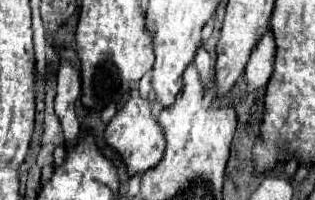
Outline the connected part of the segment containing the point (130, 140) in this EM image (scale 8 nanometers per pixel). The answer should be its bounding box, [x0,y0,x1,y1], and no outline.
[104,96,166,176]

